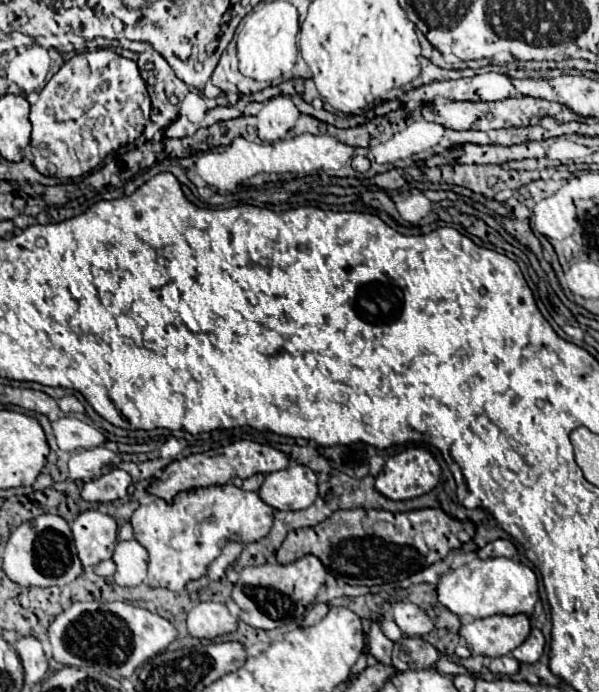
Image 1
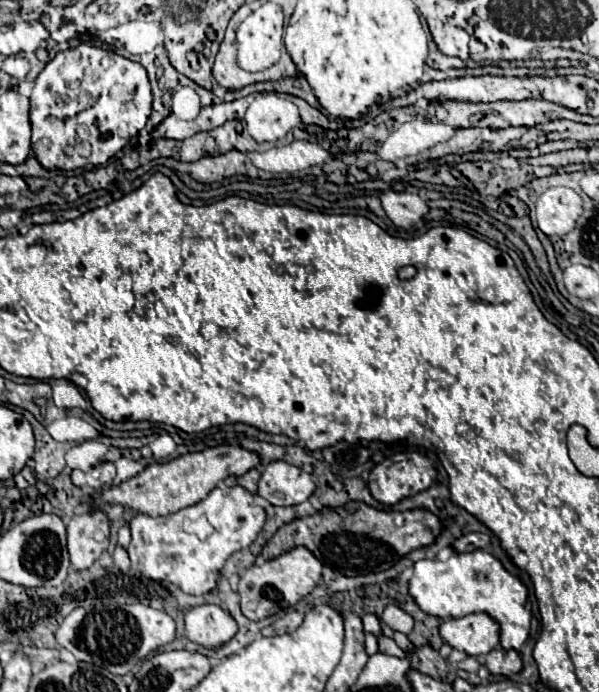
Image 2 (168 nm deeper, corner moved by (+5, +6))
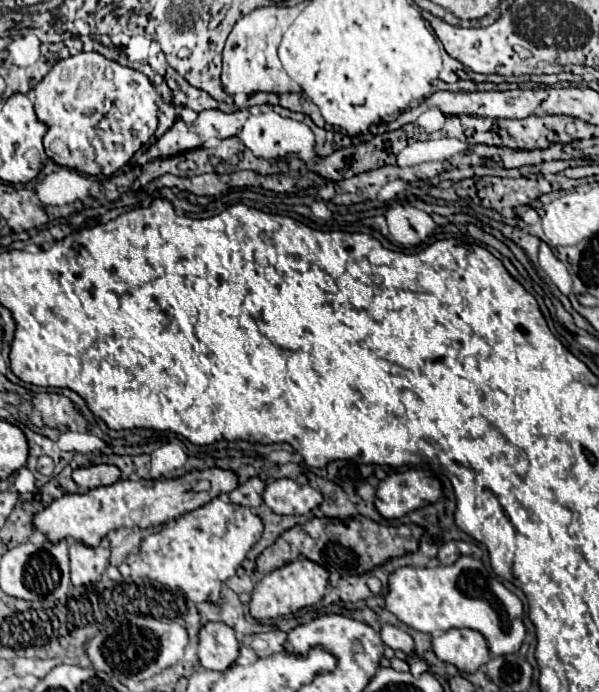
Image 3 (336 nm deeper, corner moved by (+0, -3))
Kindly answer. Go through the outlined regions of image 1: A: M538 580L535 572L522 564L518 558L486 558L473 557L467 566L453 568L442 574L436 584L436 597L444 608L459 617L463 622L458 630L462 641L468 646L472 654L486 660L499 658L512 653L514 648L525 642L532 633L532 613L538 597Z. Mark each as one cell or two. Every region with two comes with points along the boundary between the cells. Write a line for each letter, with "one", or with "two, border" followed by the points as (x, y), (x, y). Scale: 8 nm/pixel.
A: two, border (531, 620), (522, 613), (514, 615), (498, 613), (463, 621)

